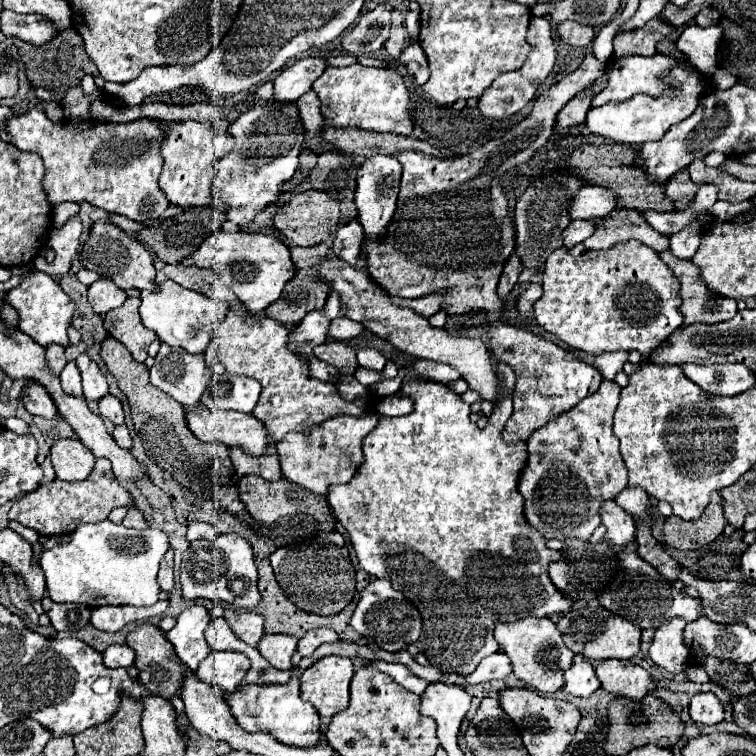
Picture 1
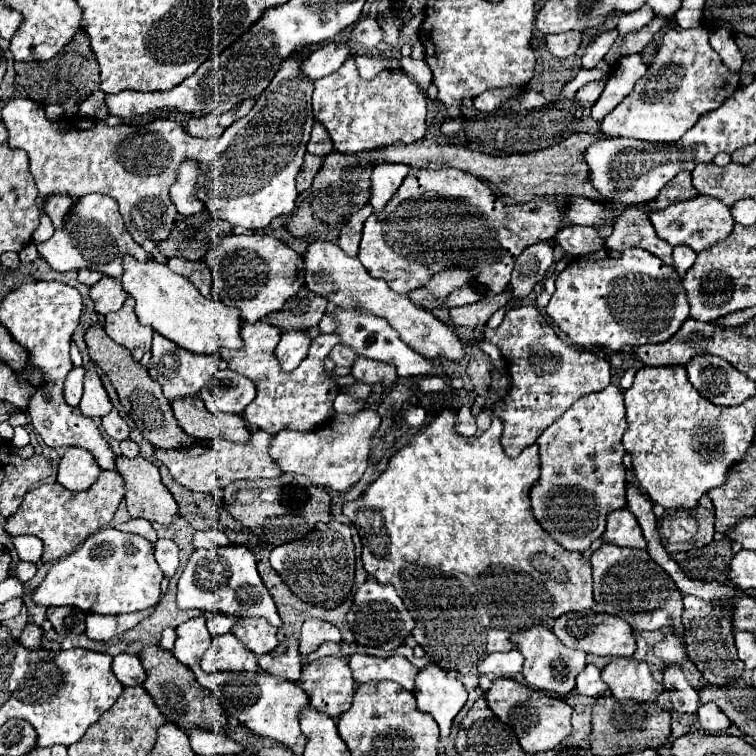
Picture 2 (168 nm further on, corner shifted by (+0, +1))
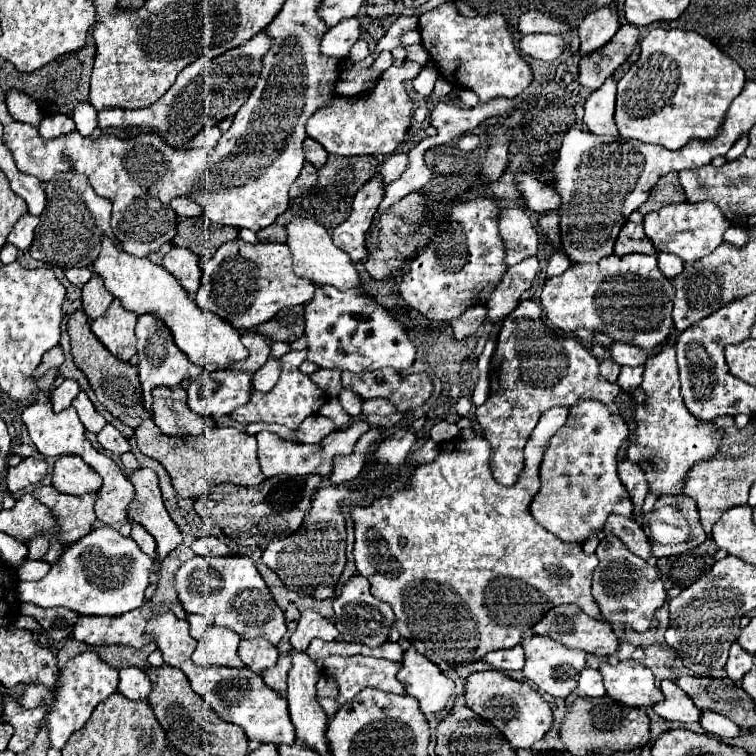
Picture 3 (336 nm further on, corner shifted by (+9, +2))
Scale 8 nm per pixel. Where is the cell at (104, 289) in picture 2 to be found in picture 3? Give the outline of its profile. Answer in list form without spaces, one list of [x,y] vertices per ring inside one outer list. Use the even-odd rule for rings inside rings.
[[[93,276],[85,286],[83,286],[83,310],[85,314],[95,320],[99,316],[103,316],[109,308],[109,304],[113,302],[113,296],[109,294],[109,290],[103,286],[103,278]]]

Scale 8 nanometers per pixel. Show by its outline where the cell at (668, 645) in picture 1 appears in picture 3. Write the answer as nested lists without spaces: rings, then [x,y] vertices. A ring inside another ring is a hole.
[[[661,680],[661,692],[665,696],[663,702],[655,704],[653,710],[673,722],[697,722],[701,716],[701,710],[693,704],[691,698],[673,682],[673,680]]]

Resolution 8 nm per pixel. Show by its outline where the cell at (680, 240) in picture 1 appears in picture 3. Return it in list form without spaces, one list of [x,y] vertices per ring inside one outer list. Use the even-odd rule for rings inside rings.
[[[659,252],[659,254],[657,254],[657,260],[659,260],[661,272],[663,272],[669,280],[675,278],[677,274],[681,274],[681,270],[683,270],[683,260],[679,260],[675,254]]]

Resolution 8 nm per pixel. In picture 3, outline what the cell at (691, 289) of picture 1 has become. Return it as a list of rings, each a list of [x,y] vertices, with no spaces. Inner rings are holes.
[[[637,210],[627,218],[627,222],[623,224],[619,238],[615,242],[615,254],[623,256],[623,254],[629,254],[629,252],[651,254],[651,256],[657,254],[655,246],[649,242],[647,234],[643,230],[643,216]]]

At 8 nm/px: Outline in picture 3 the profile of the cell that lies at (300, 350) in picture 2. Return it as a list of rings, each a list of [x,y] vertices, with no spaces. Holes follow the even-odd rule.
[[[269,356],[269,360],[265,362],[265,366],[259,368],[259,370],[255,372],[253,384],[255,384],[257,390],[261,390],[261,392],[269,392],[269,390],[277,384],[279,374],[281,374],[281,360]]]

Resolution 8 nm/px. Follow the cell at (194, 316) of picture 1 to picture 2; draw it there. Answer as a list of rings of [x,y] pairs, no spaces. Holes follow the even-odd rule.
[[[124,255],[122,267],[122,289],[134,297],[136,317],[142,325],[154,327],[154,331],[190,353],[218,353],[222,347],[238,351],[244,347],[240,337],[240,311],[202,297],[186,277],[170,271],[168,265],[158,261],[136,261],[130,255]]]

